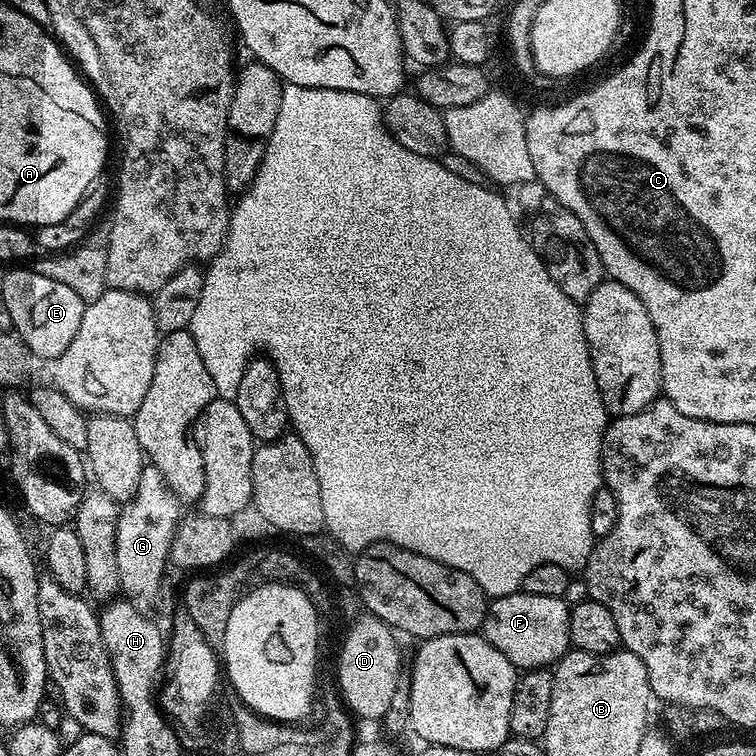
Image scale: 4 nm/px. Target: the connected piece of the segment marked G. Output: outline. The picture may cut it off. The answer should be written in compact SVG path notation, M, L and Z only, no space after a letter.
M145 466L141 470L138 490L119 509L116 517L116 553L120 592L123 599L129 600L141 610L148 610L150 606L152 608L160 598L160 587L170 564L172 539L182 520L180 508L181 501L168 489L160 471Z

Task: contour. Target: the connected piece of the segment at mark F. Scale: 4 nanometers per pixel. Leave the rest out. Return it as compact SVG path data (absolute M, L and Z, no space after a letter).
M523 591L497 596L488 605L482 635L520 670L548 668L572 648L570 642L570 605L558 597L542 597Z

